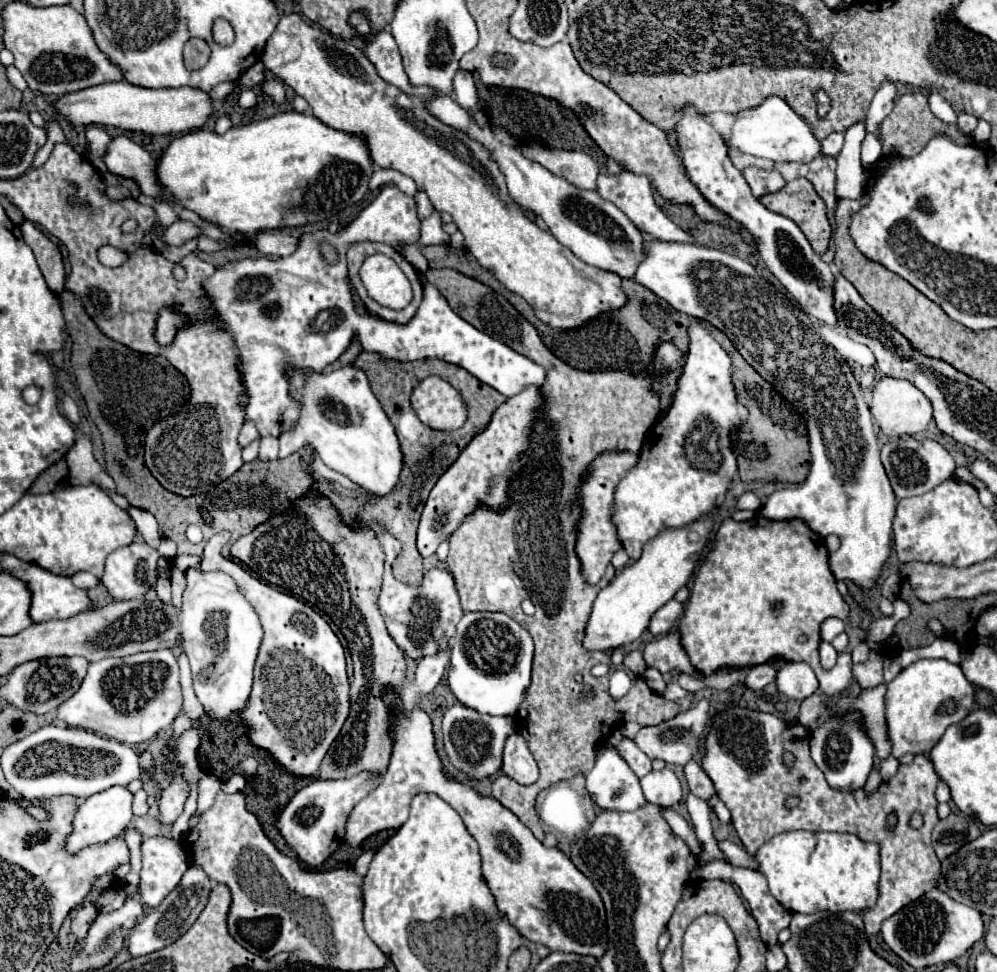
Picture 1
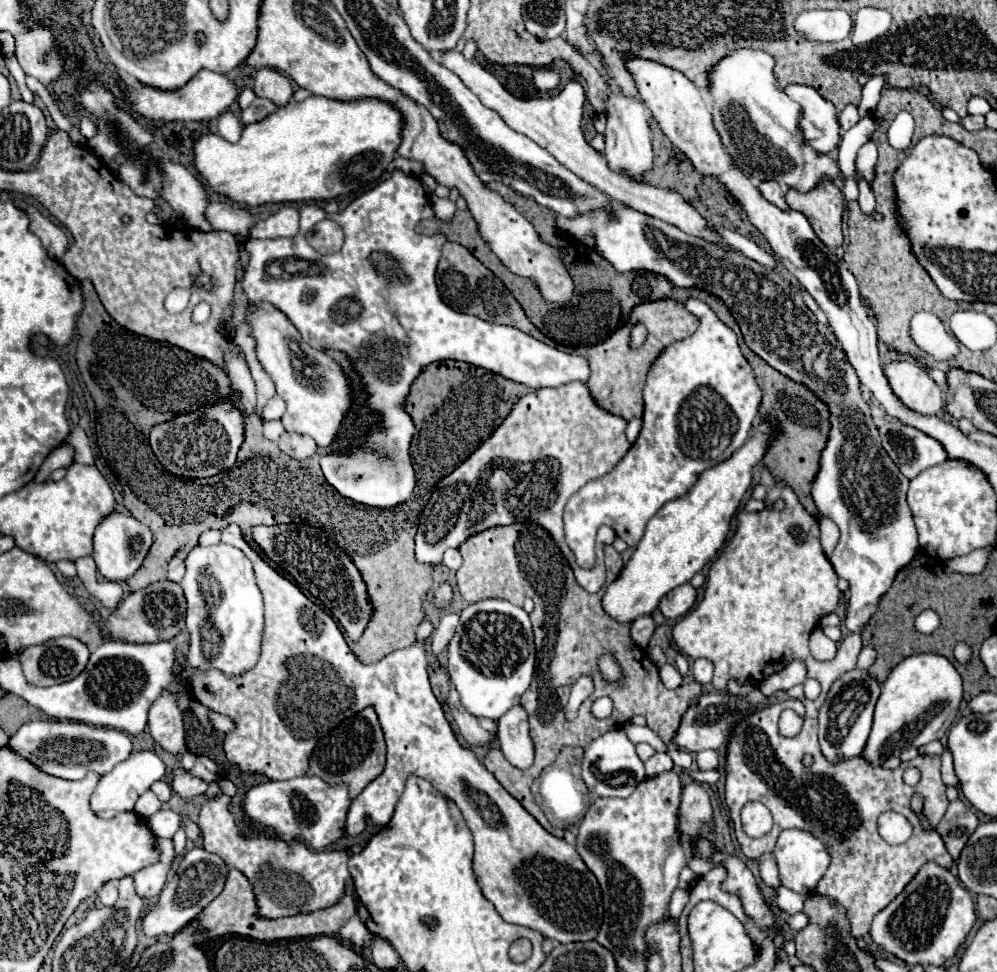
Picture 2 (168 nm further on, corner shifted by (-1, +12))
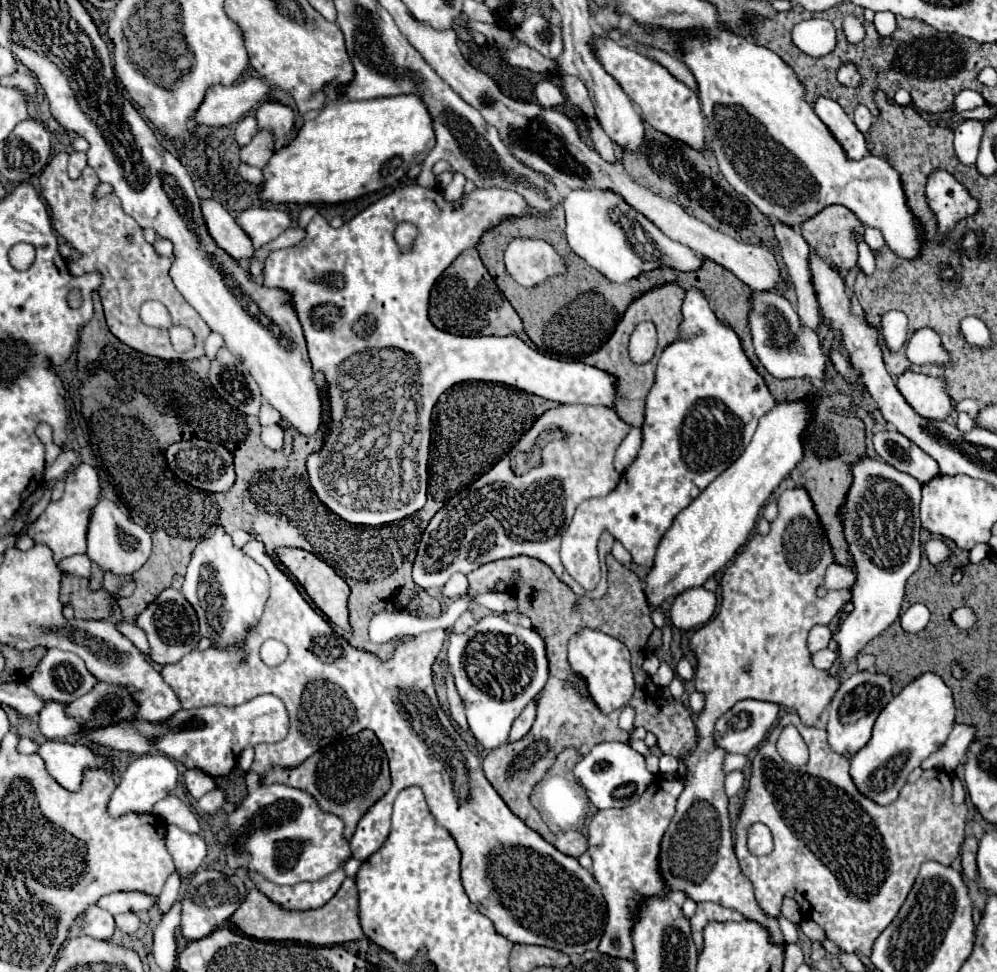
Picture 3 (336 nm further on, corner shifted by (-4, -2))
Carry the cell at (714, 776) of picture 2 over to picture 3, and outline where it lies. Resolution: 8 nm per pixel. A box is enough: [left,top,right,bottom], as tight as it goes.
[724,772,744,796]

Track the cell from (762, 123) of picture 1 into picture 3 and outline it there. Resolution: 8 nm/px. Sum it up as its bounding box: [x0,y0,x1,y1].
[814,98,868,160]

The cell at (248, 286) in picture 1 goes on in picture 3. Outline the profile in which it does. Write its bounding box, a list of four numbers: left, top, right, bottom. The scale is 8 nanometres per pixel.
[262,184,616,526]

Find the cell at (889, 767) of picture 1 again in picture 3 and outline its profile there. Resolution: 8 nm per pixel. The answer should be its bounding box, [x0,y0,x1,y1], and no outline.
[922,724,976,774]

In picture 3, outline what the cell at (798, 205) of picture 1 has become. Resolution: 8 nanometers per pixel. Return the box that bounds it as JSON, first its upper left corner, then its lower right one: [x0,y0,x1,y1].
[800,206,864,268]

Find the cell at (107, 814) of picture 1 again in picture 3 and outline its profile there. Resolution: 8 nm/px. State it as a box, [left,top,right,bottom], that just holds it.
[108,754,178,818]

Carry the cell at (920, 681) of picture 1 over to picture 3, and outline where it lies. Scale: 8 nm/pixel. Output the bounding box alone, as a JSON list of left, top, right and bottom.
[850,672,956,804]

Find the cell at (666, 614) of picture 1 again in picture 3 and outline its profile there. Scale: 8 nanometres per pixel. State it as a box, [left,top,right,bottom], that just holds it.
[670,588,716,630]

